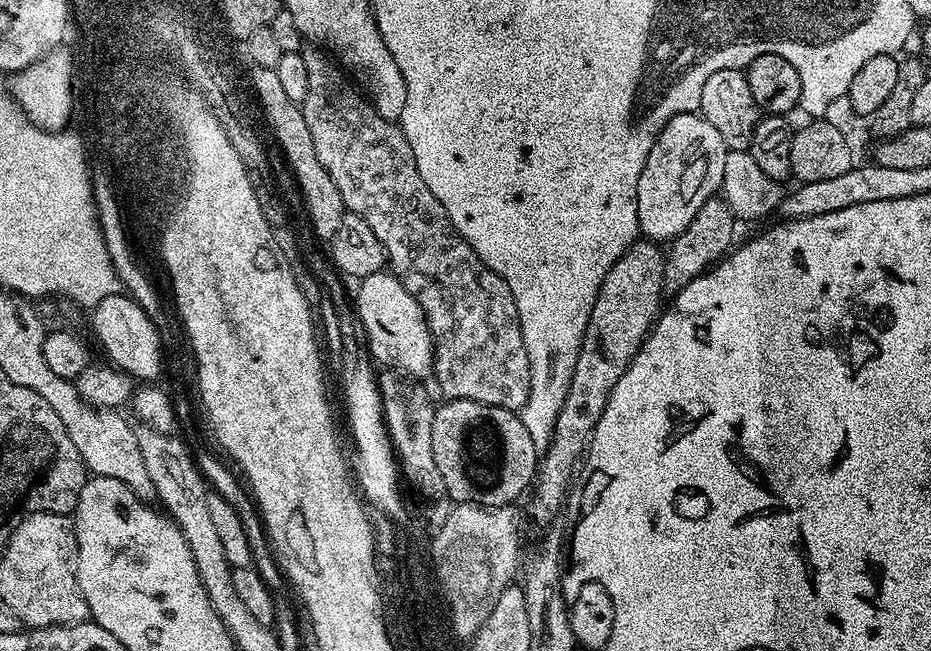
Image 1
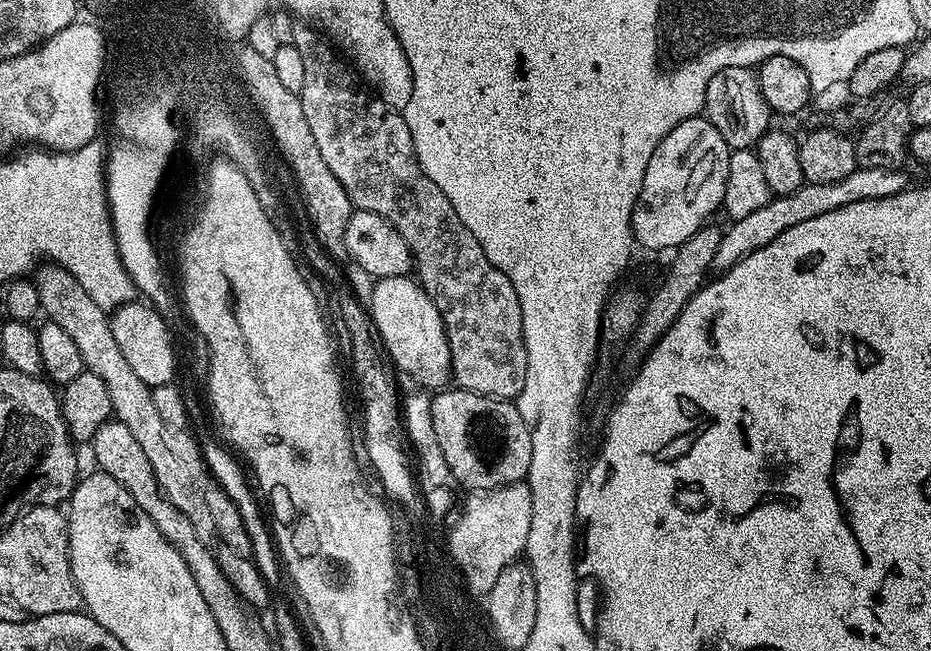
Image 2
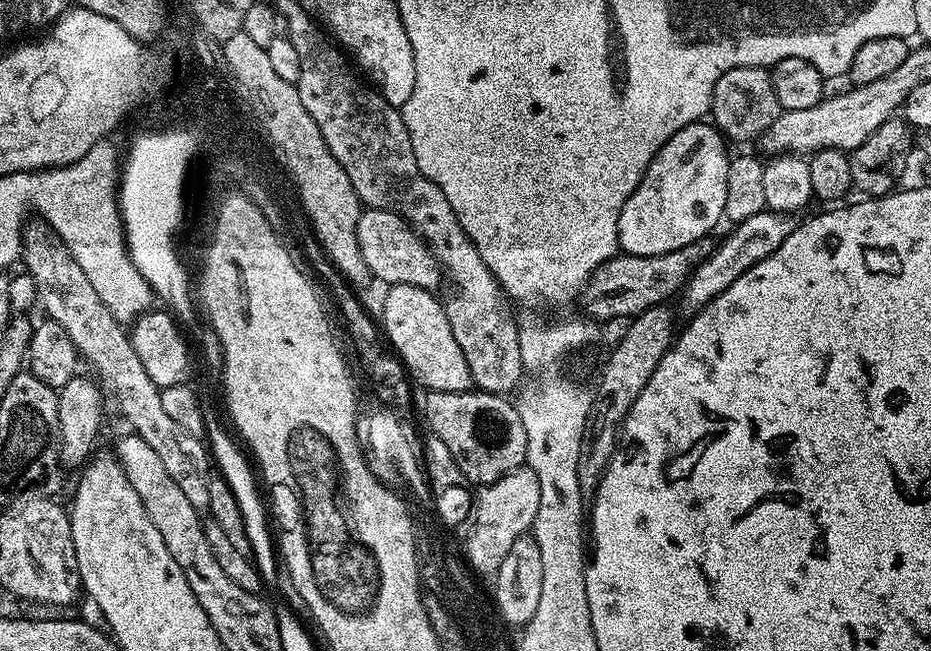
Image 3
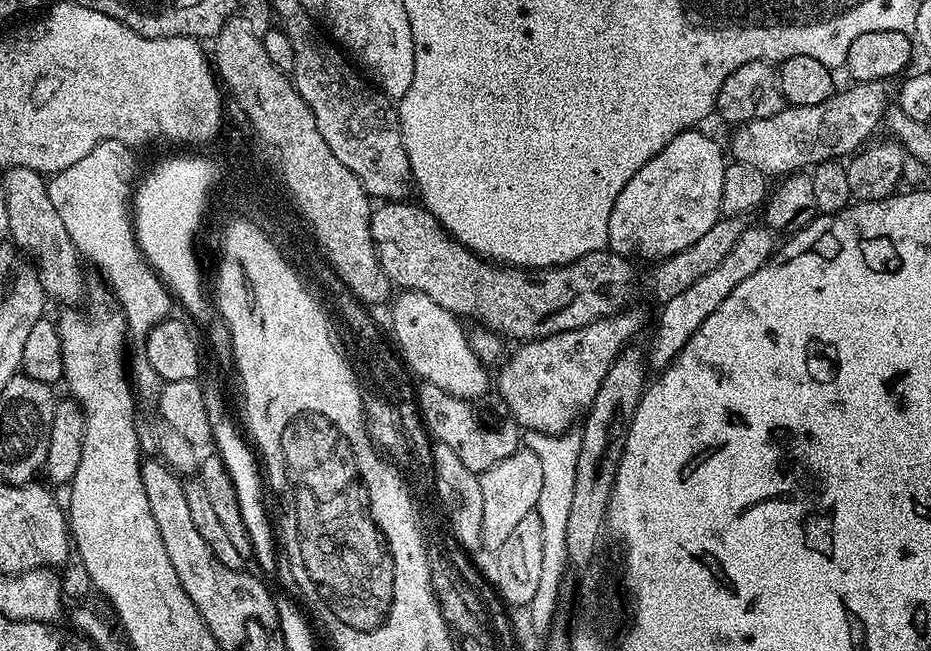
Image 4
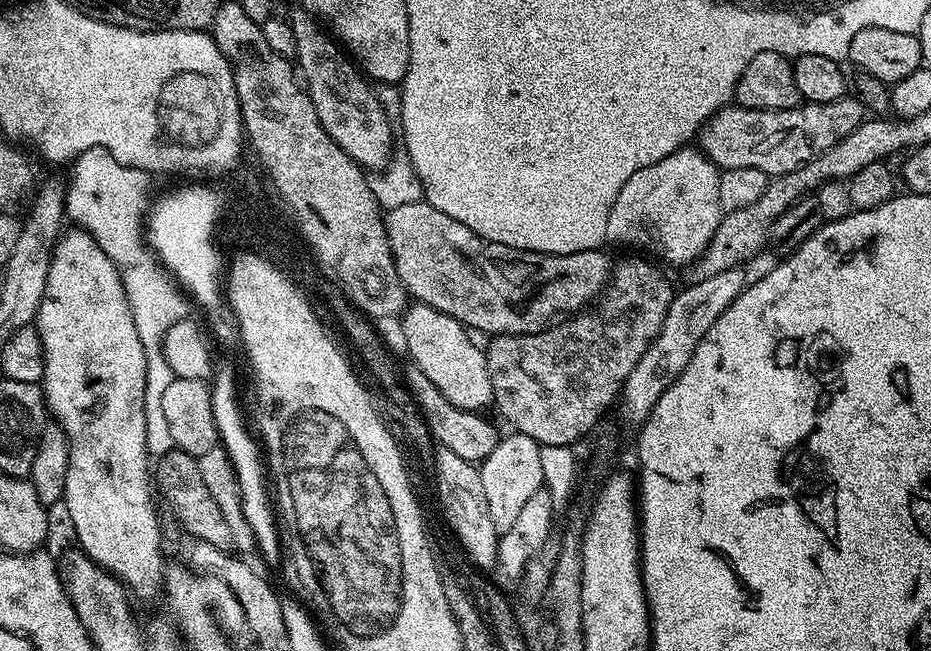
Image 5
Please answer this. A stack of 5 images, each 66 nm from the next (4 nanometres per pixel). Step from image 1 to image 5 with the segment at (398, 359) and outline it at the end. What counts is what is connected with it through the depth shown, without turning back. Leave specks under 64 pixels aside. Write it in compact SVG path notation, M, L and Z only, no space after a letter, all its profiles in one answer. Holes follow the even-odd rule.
M419 302L413 303L403 313L403 320L404 344L408 347L409 354L412 355L411 363L420 368L422 374L426 374L426 378L430 378L430 382L434 382L434 386L438 386L438 390L442 390L442 394L446 394L446 398L450 402L454 402L454 406L465 410L484 410L484 407L489 407L492 404L492 383L484 357L485 349L481 345L479 348L468 337L471 336L469 329L458 323L453 316L442 314L431 308L430 305Z

